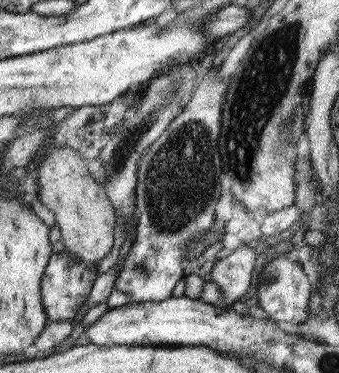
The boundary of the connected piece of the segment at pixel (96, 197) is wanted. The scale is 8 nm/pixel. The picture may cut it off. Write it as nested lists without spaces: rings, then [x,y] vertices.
[[[68,147],[48,150],[44,158],[36,161],[39,187],[39,201],[42,201],[55,215],[60,227],[64,248],[78,257],[88,269],[98,270],[102,259],[114,247],[116,215],[106,189],[100,185],[87,168],[87,162],[76,151]]]

